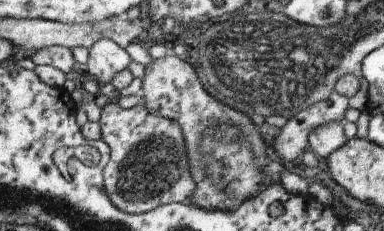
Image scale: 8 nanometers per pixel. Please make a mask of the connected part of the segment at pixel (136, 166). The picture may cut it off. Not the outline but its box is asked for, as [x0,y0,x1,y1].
[98,102,197,215]

